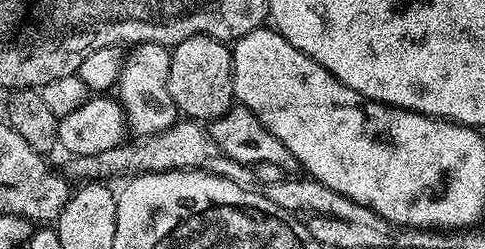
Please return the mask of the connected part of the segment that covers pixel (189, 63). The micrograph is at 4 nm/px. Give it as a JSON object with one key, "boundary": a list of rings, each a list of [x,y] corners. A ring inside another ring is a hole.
{"boundary":[[[195,35],[176,44],[171,53],[168,88],[177,112],[192,121],[211,121],[225,115],[234,105],[229,44],[209,35]]]}

